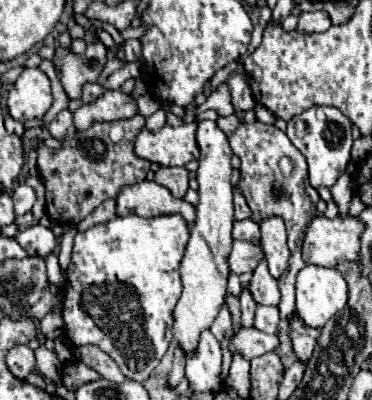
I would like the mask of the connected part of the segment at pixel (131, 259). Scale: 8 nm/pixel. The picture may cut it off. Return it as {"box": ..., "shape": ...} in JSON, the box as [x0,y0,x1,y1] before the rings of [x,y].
{"box":[64,214,190,382],"shape":[[[136,214],[114,218],[106,224],[88,228],[74,236],[70,266],[66,270],[64,288],[64,328],[66,338],[74,346],[96,344],[112,356],[126,378],[144,382],[162,360],[172,340],[172,310],[180,298],[180,260],[184,256],[190,232],[180,214],[164,214],[156,218],[140,218]]]}

